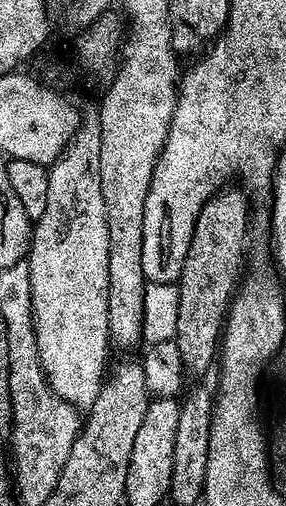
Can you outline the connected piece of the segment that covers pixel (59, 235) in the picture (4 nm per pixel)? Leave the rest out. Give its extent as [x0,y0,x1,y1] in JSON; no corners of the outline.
[27,115,111,410]

